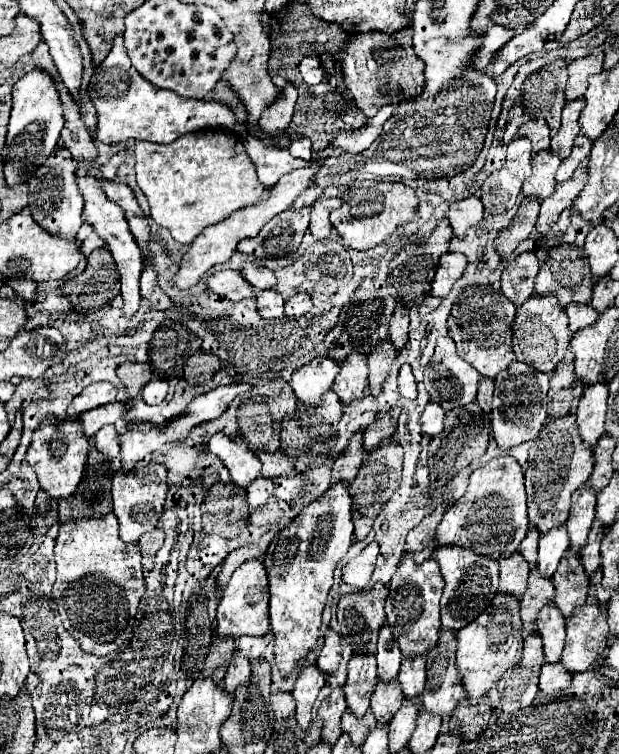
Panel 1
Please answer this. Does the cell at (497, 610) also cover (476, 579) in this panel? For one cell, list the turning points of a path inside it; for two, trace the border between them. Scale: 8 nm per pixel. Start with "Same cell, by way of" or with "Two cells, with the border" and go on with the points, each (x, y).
Two cells, with the border (457, 632), (468, 625), (469, 622), (475, 621), (476, 617), (488, 608), (496, 593), (499, 592)

